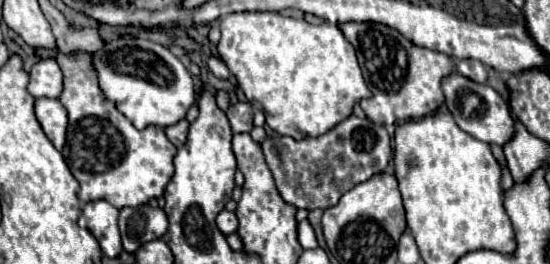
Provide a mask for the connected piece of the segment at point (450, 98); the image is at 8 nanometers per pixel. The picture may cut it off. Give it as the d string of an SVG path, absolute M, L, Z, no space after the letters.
M454 71L446 79L442 79L442 91L444 91L444 105L448 107L450 115L456 119L462 131L470 133L480 141L496 143L496 145L504 145L512 137L514 119L512 119L510 107L492 87L474 83L464 75L458 75L458 71Z

